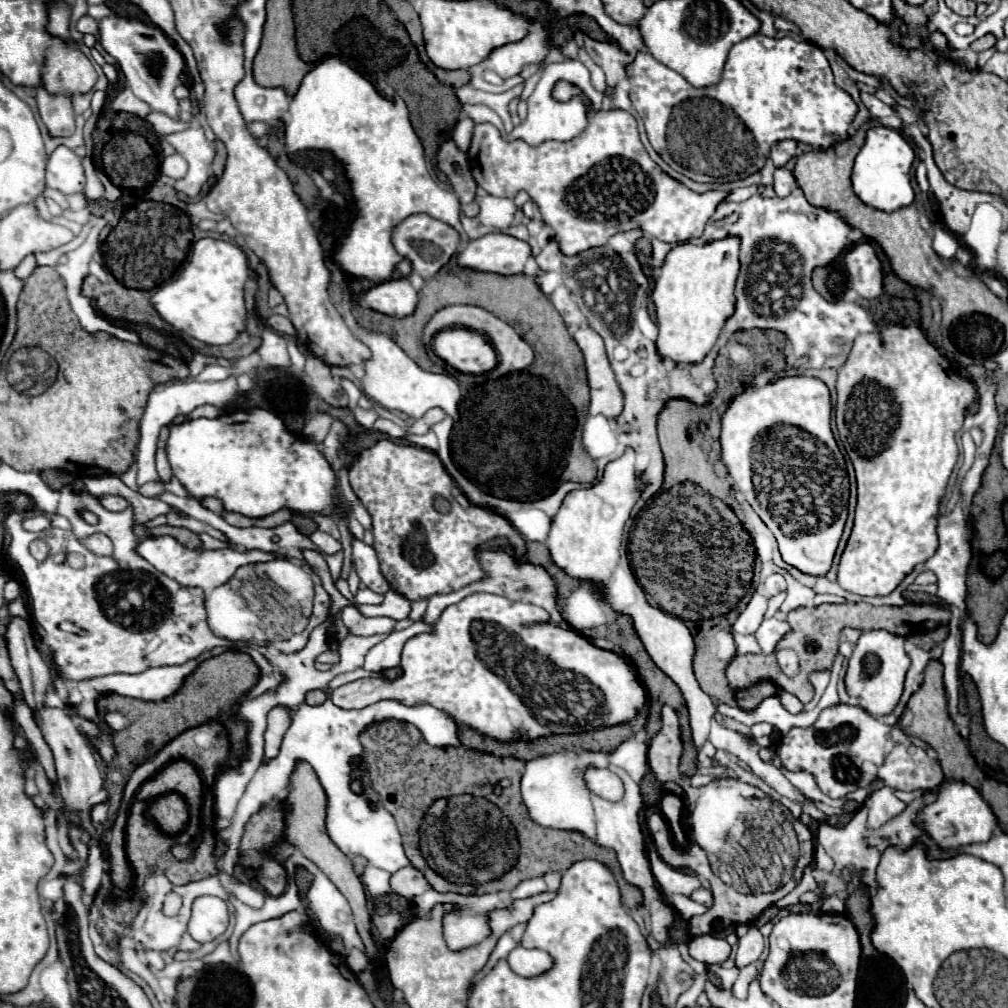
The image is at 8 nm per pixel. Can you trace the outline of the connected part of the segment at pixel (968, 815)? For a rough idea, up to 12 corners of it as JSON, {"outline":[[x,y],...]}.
{"outline":[[943,781],[915,823],[941,849],[985,843],[997,819],[963,781]]}

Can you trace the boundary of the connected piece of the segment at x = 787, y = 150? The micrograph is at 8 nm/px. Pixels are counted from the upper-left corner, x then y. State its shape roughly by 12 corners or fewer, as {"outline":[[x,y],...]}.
{"outline":[[779,141],[771,149],[775,167],[797,155],[795,141]]}

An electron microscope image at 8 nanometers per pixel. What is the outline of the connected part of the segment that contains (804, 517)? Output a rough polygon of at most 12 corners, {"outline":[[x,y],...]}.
{"outline":[[827,385],[737,395],[721,459],[783,561],[827,575],[849,513]]}

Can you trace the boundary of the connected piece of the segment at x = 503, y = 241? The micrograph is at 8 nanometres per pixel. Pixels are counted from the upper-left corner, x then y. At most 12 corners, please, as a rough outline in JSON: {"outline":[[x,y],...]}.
{"outline":[[489,233],[457,255],[473,271],[523,273],[531,247]]}

